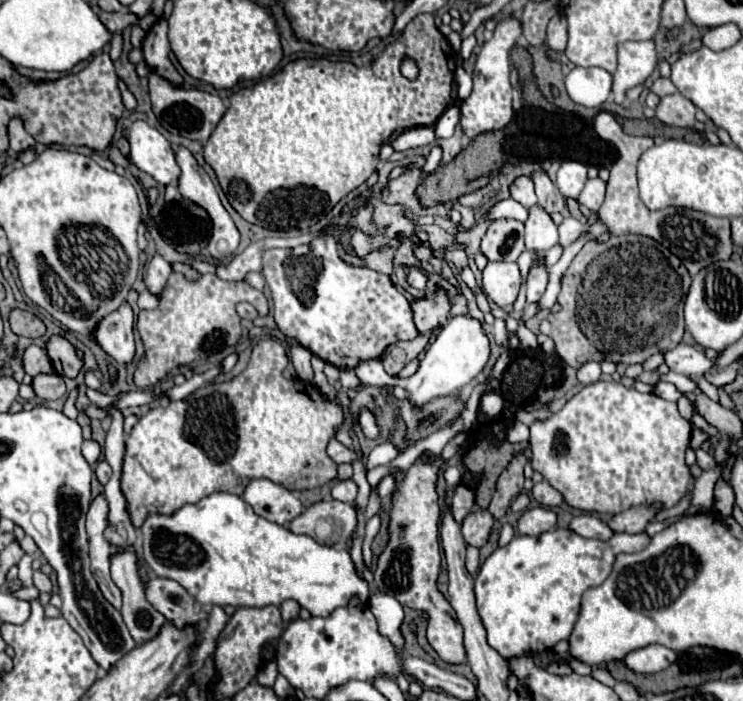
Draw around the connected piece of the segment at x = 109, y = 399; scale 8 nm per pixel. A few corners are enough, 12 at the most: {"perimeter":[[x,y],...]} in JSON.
{"perimeter":[[87,388],[86,395],[98,407],[109,406],[125,394],[112,396]]}

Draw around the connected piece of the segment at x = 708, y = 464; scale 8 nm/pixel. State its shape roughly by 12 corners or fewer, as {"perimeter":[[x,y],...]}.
{"perimeter":[[701,448],[695,450],[697,463],[703,470],[715,466],[714,457]]}

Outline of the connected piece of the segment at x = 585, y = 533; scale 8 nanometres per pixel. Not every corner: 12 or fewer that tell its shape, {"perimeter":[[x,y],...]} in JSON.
{"perimeter":[[579,515],[569,531],[587,539],[613,537],[613,531],[593,515]]}

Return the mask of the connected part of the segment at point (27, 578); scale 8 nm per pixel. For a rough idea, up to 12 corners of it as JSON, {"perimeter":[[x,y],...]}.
{"perimeter":[[31,555],[19,561],[19,579],[31,585]]}

